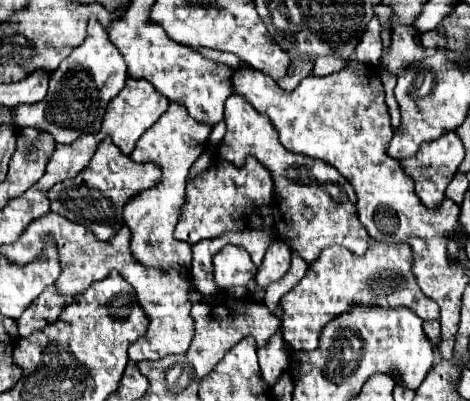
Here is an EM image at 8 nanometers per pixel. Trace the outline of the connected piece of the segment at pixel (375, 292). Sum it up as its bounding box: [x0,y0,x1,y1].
[282,241,440,351]

